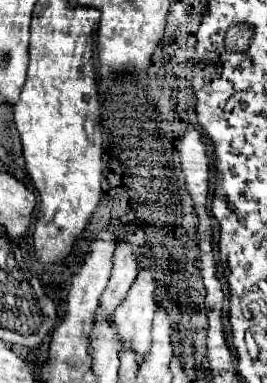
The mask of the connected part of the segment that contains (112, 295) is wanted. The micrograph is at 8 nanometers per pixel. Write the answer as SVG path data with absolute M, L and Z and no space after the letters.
M117 244L115 254L113 254L113 270L111 270L109 286L99 302L101 310L105 310L107 314L115 312L115 308L125 300L131 284L135 282L139 274L137 268L139 266L137 266L133 248L129 244Z

